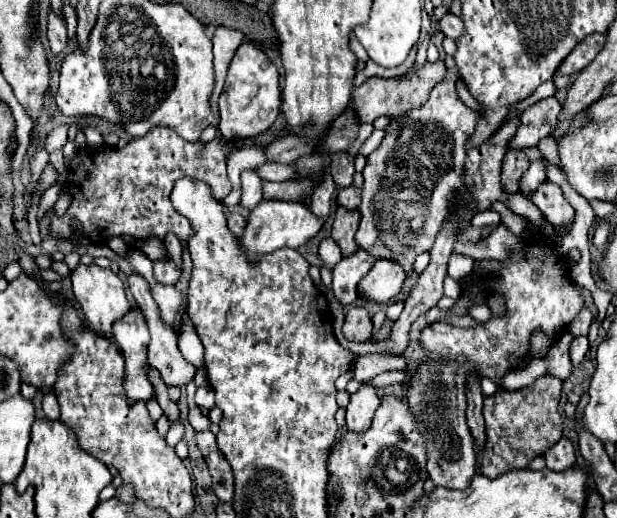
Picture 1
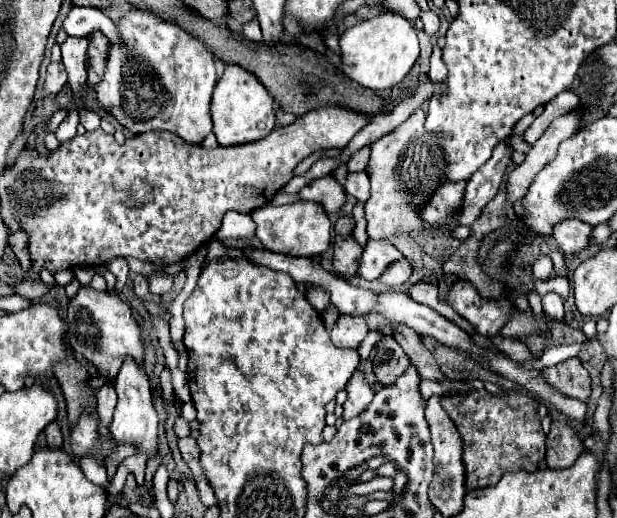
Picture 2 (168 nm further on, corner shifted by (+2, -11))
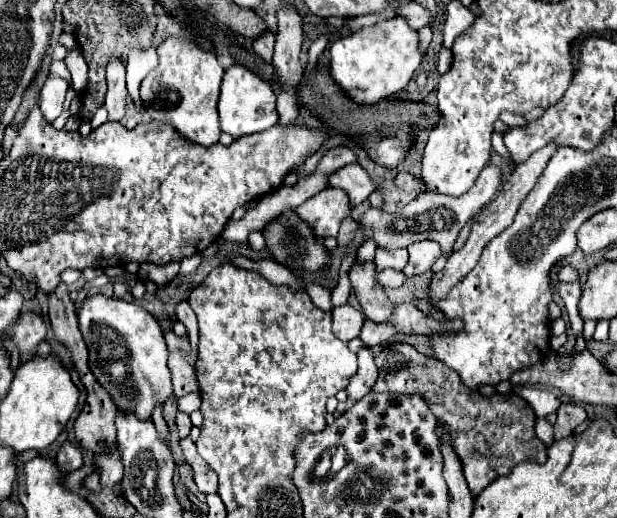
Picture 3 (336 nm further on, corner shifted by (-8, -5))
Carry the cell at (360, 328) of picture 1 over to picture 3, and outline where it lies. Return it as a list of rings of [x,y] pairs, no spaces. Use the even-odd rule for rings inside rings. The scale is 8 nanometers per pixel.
[[[345,304],[345,306],[333,308],[331,314],[333,314],[333,334],[339,340],[349,342],[349,340],[359,336],[361,328],[365,324],[365,318],[363,318],[363,314],[359,310],[355,310],[353,306]]]

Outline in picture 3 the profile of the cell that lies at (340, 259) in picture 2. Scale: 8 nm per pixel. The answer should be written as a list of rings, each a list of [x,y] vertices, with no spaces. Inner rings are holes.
[[[355,260],[353,266],[349,268],[349,280],[353,292],[357,294],[357,300],[363,306],[365,318],[373,322],[387,322],[395,312],[395,304],[383,292],[383,286],[379,286],[375,274],[377,270],[373,262]]]

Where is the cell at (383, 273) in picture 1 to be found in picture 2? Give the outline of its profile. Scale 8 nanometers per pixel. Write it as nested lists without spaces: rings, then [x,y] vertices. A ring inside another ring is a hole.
[[[409,258],[397,260],[383,272],[379,282],[385,284],[389,290],[399,290],[403,284],[407,284],[407,280],[413,274],[413,270],[415,270],[415,264]]]

